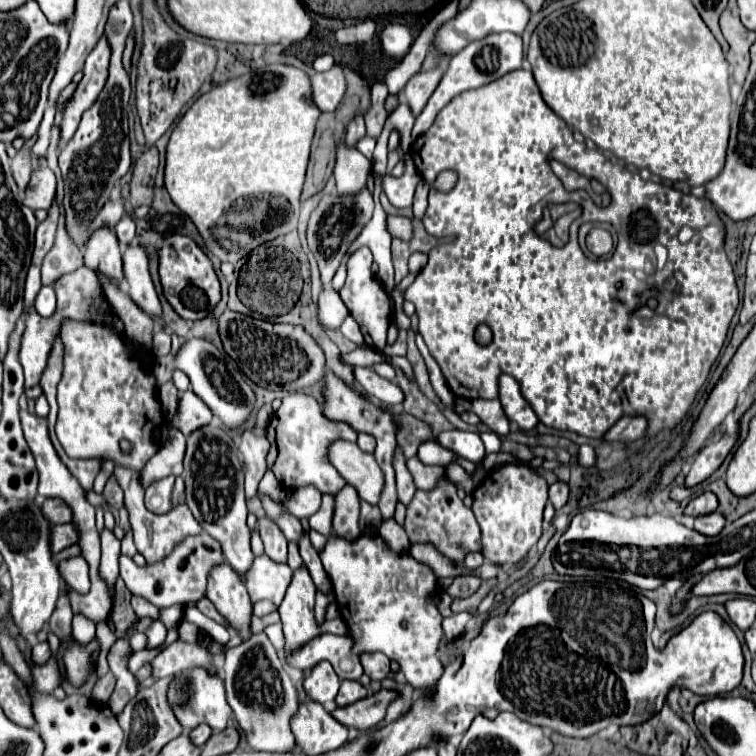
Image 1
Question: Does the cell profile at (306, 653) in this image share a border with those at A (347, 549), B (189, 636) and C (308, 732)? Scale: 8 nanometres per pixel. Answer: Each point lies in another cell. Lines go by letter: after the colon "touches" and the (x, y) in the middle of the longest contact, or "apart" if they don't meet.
A: touches (353, 644)
B: apart
C: apart

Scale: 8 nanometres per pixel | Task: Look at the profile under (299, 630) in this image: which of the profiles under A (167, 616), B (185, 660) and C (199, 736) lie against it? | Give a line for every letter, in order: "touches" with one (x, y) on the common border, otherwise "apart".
A: apart
B: apart
C: apart

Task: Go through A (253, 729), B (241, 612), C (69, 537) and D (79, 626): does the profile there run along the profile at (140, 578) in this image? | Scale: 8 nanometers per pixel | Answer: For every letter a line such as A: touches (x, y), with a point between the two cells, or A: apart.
A: apart
B: touches (208, 576)
C: apart
D: apart

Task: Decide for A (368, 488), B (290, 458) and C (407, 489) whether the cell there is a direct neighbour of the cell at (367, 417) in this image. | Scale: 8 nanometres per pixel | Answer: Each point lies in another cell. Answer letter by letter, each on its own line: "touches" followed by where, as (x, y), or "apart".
A: touches (383, 477)
B: touches (337, 420)
C: touches (395, 474)

